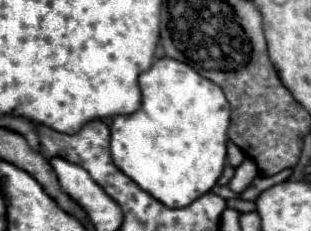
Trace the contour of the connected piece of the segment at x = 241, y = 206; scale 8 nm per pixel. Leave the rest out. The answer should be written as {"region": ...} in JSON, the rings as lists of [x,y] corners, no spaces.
{"region":[[[240,198],[226,200],[227,207],[234,208],[239,212],[252,212],[256,210],[256,204],[253,201],[246,201]]]}

